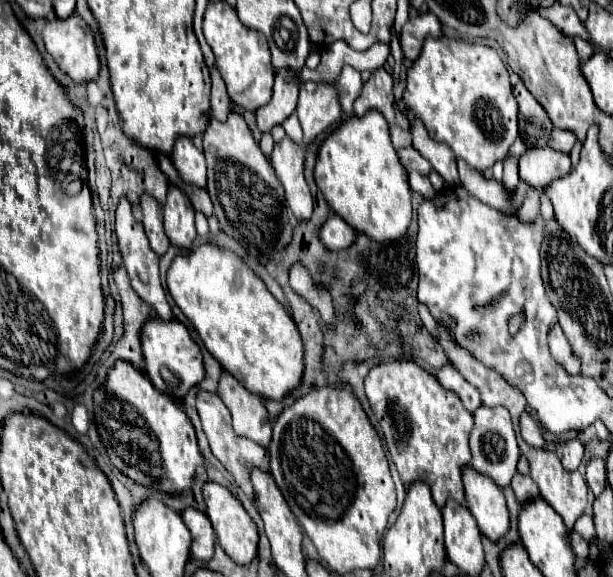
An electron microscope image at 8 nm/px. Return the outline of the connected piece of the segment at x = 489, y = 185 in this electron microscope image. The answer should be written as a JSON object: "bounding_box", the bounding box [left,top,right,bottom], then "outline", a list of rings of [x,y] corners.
{"bounding_box":[461,178,529,212],"outline":[[[461,178],[461,184],[473,192],[481,202],[485,202],[487,206],[495,208],[495,210],[503,210],[503,212],[515,212],[517,206],[525,200],[529,186],[521,184],[519,190],[515,192],[513,200],[507,198],[501,182],[495,180],[485,180],[485,178]]]}

